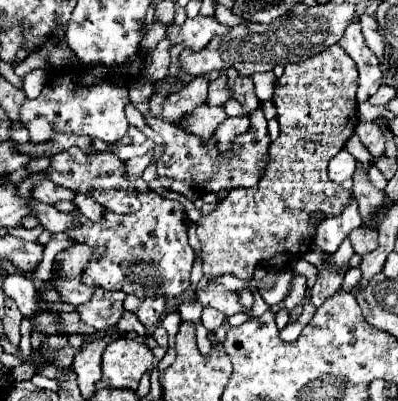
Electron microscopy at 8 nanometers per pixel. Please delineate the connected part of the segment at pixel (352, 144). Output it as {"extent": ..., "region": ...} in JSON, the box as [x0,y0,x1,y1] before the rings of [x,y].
{"extent":[345,134,373,163],"region":[[[353,134],[349,140],[347,140],[347,144],[345,144],[345,150],[347,152],[351,152],[359,162],[364,163],[372,163],[373,157],[371,154],[367,154],[367,148],[359,142],[359,138]]]}

